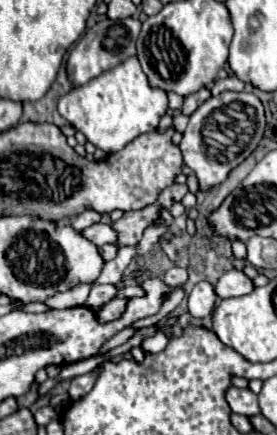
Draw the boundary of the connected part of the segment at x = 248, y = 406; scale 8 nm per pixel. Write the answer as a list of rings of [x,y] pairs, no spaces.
[[[230,387],[226,393],[226,401],[230,405],[230,409],[238,415],[246,415],[246,417],[254,417],[260,413],[258,407],[258,397],[256,393],[252,393],[250,389],[238,389],[238,387]]]

